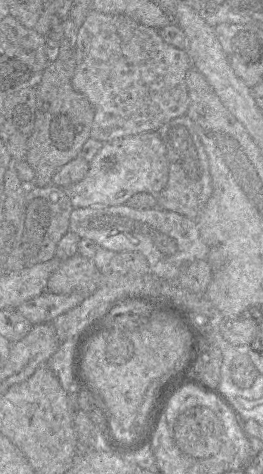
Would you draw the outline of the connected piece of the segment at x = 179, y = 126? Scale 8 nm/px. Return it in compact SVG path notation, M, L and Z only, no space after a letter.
M185 114L171 119L157 130L166 148L169 164L166 187L157 195L157 207L196 219L212 193L212 179L205 149L193 121Z

